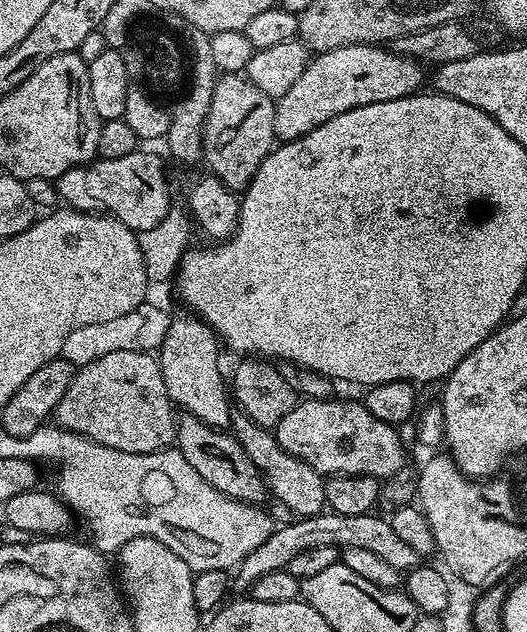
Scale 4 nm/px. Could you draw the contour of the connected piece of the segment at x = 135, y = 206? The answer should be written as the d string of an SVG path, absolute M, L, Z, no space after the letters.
M143 150L125 154L122 158L97 158L87 167L71 168L65 176L60 177L58 187L69 205L79 205L80 196L85 196L101 204L104 207L101 209L107 215L122 221L134 233L153 229L174 204L168 193L168 176L164 173L163 162L154 153Z

